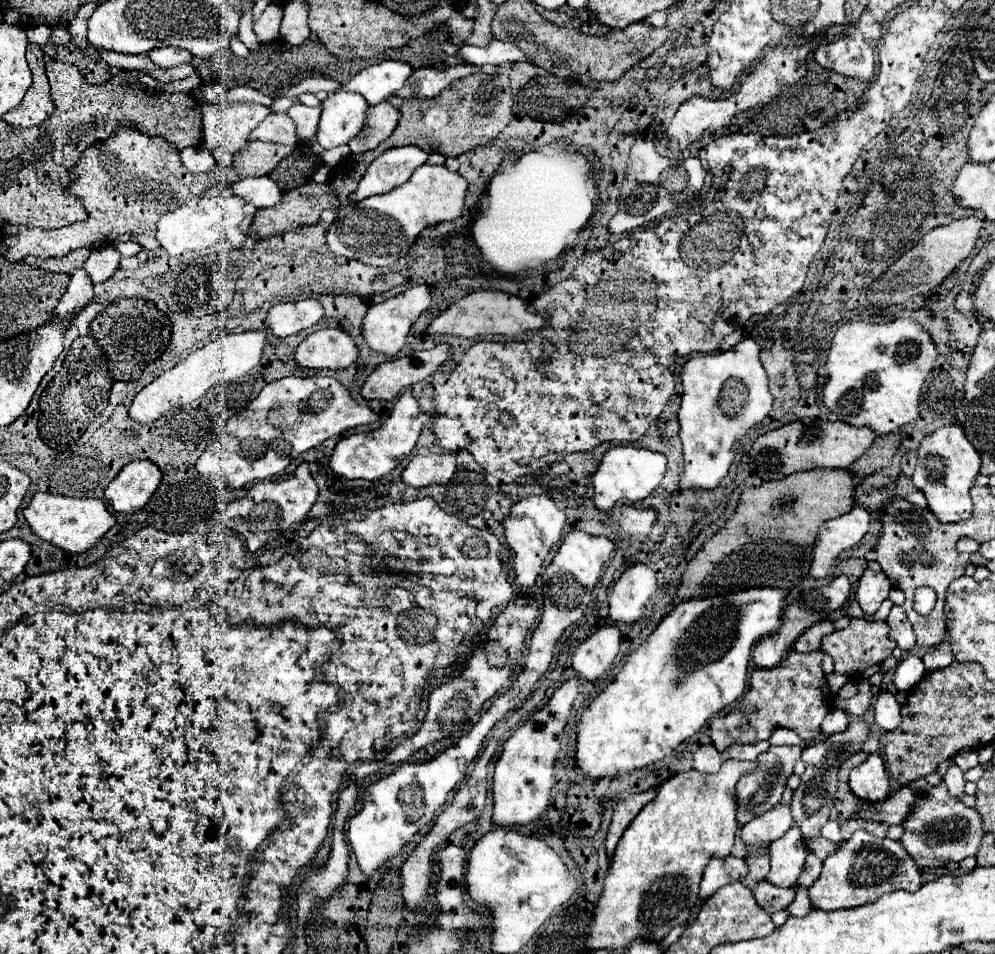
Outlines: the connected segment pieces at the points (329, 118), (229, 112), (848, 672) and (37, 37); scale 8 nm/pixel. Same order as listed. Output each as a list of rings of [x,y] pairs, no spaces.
[[[337,92],[337,96],[329,94],[323,102],[321,102],[321,120],[319,120],[319,128],[317,128],[317,142],[323,148],[335,148],[341,144],[347,144],[353,136],[357,136],[357,132],[361,130],[363,122],[365,122],[365,112],[369,108],[369,104],[365,102],[365,98],[361,94],[355,92]]]
[[[233,102],[227,106],[203,104],[203,138],[201,148],[213,152],[215,148],[225,148],[231,154],[241,154],[249,144],[251,132],[269,116],[269,108],[257,102]]]
[[[853,618],[847,628],[835,630],[833,634],[823,638],[823,650],[833,658],[835,674],[843,674],[853,682],[861,680],[863,672],[869,666],[881,664],[885,658],[889,658],[895,646],[897,644],[893,644],[893,640],[889,640],[887,622],[875,622],[875,620],[865,620],[865,618]]]
[[[33,26],[27,30],[27,38],[33,44],[53,44],[53,26]]]

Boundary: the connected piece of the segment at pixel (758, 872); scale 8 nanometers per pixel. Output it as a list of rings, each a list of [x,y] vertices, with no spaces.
[[[745,856],[747,866],[749,866],[749,876],[745,880],[741,880],[747,888],[755,890],[755,886],[765,880],[765,876],[769,874],[769,856]]]

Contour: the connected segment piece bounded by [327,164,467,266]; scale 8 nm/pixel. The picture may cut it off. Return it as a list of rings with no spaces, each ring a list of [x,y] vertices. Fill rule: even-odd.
[[[423,164],[391,194],[369,196],[339,208],[335,222],[327,230],[327,244],[339,256],[357,258],[363,264],[389,266],[407,254],[423,228],[459,218],[465,192],[467,180],[461,174],[447,170],[445,166]]]

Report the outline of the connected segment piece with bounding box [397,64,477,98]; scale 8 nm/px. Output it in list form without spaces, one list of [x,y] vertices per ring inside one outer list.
[[[457,64],[457,66],[443,66],[443,68],[419,68],[413,70],[411,76],[405,80],[405,86],[397,92],[399,98],[433,98],[443,88],[447,88],[453,80],[463,76],[475,74],[477,68],[471,64]]]

